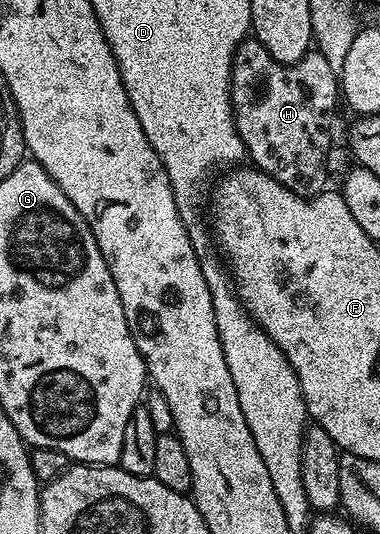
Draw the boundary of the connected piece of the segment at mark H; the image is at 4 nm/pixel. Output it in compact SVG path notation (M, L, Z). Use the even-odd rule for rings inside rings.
M246 37L238 45L233 58L229 85L229 96L233 101L233 120L252 166L279 181L279 185L289 186L291 193L296 195L312 197L326 190L329 142L333 139L333 118L337 115L337 103L339 107L339 72L327 65L327 57L310 49L298 63L276 63L257 38Z

